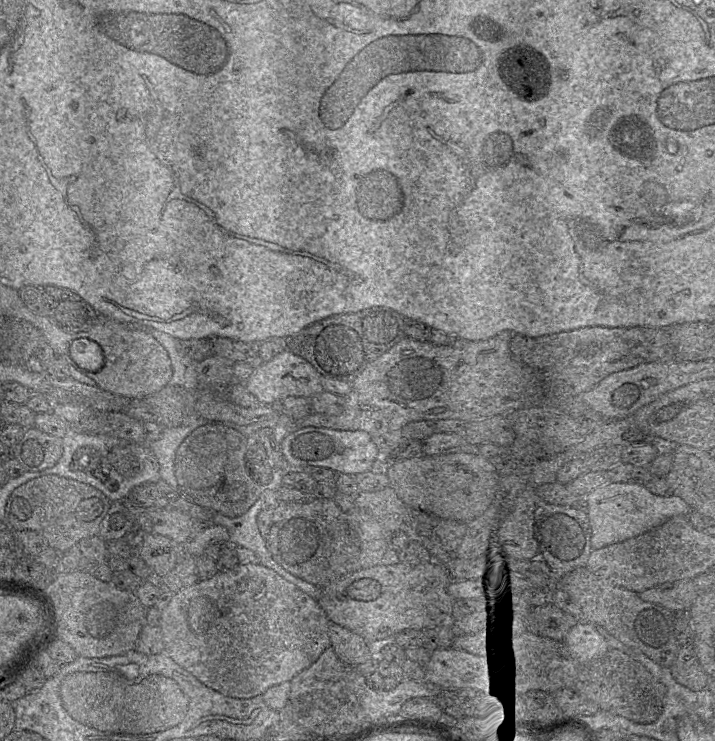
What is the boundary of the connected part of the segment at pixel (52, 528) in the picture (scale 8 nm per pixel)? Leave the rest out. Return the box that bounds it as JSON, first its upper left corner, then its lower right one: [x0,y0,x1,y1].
[5,475,111,553]

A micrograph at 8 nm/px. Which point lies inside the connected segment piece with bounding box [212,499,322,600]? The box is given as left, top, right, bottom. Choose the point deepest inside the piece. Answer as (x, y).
(243, 530)

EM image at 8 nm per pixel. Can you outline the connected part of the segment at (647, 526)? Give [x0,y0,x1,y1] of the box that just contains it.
[585,483,691,551]

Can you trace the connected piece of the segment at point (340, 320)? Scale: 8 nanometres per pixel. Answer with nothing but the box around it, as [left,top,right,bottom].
[287,307,406,381]

